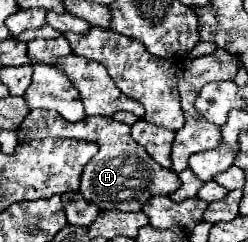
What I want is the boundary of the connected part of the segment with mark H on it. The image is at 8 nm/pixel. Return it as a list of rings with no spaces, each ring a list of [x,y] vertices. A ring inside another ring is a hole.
[[[32,109],[30,115],[22,121],[18,129],[18,141],[44,139],[44,137],[72,137],[80,141],[92,141],[100,147],[96,157],[86,165],[82,173],[80,193],[102,211],[120,209],[120,211],[142,211],[142,205],[152,195],[170,195],[180,187],[178,173],[164,169],[148,157],[146,149],[142,149],[132,137],[130,127],[110,117],[84,117],[84,121],[64,121],[60,113],[52,113],[48,109]]]

